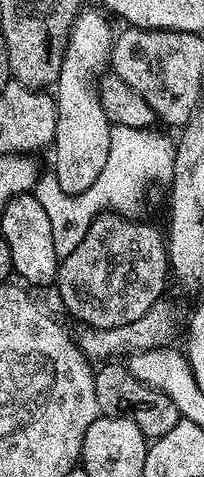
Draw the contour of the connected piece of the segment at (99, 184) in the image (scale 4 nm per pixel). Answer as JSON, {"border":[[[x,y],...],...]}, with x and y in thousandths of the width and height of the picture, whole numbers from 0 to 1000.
{"border":[[[574,262],[539,268],[529,333],[485,371],[402,405],[333,409],[299,400],[279,375],[255,363],[225,363],[172,384],[162,407],[176,421],[235,453],[255,472],[255,514],[275,514],[289,539],[353,530],[373,514],[441,478],[441,468],[505,447],[574,447],[623,455],[696,426],[716,409],[716,390],[750,375],[828,377],[853,363],[853,308],[755,270],[627,270]]]}

